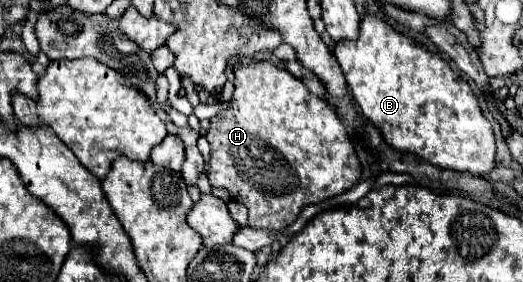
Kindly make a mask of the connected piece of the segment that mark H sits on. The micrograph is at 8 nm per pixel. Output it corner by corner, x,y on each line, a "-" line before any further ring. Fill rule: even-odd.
267,60
249,64
237,62
233,74
233,98
229,100
227,110
211,118
211,126
205,134
211,144
209,182
215,188
225,188
233,200
247,206
251,228
283,230
291,226
309,204
337,196
359,180
361,164
357,152
345,124
331,104
315,98
315,94
311,94
291,72

